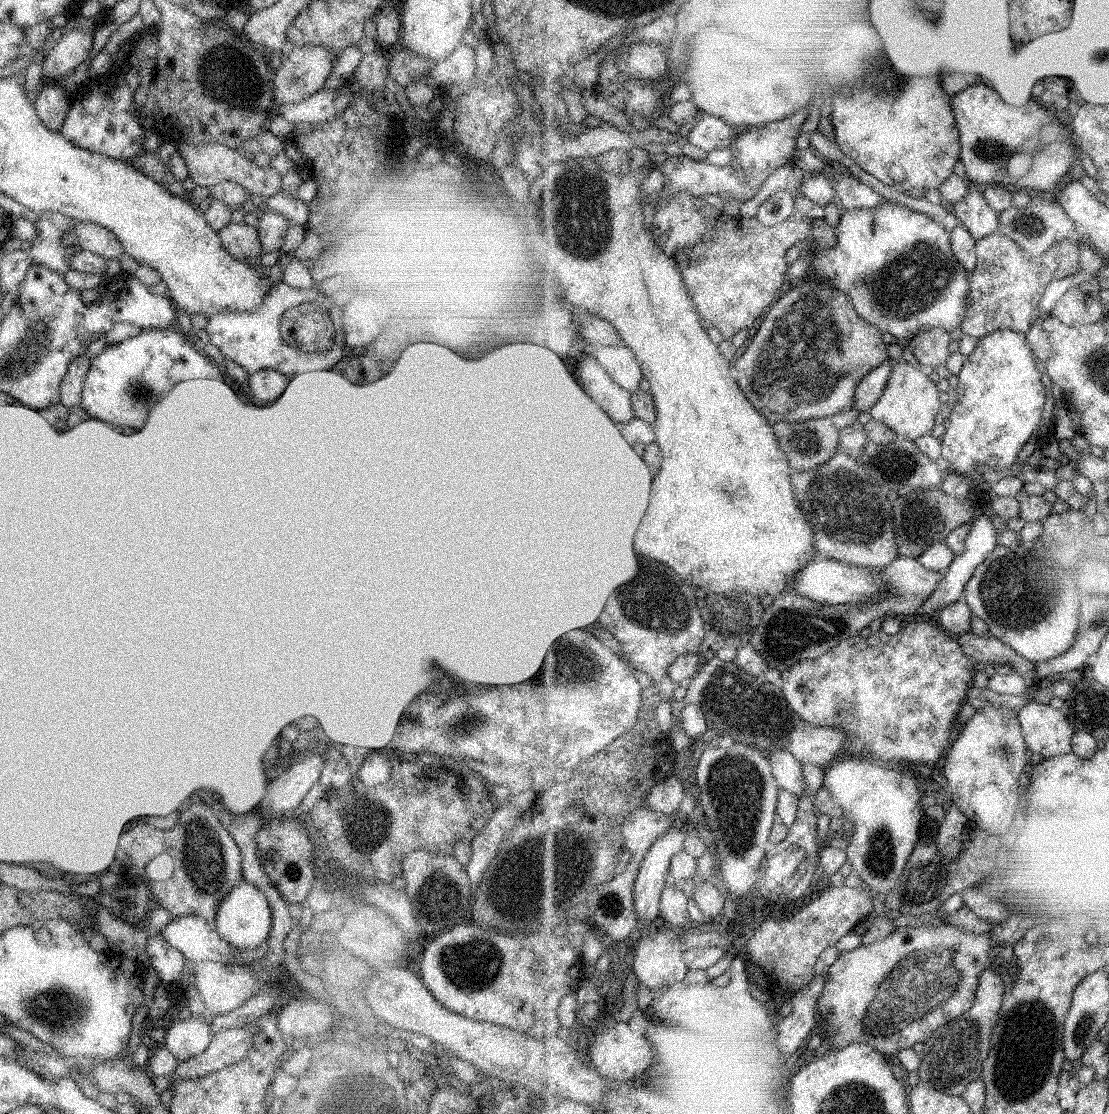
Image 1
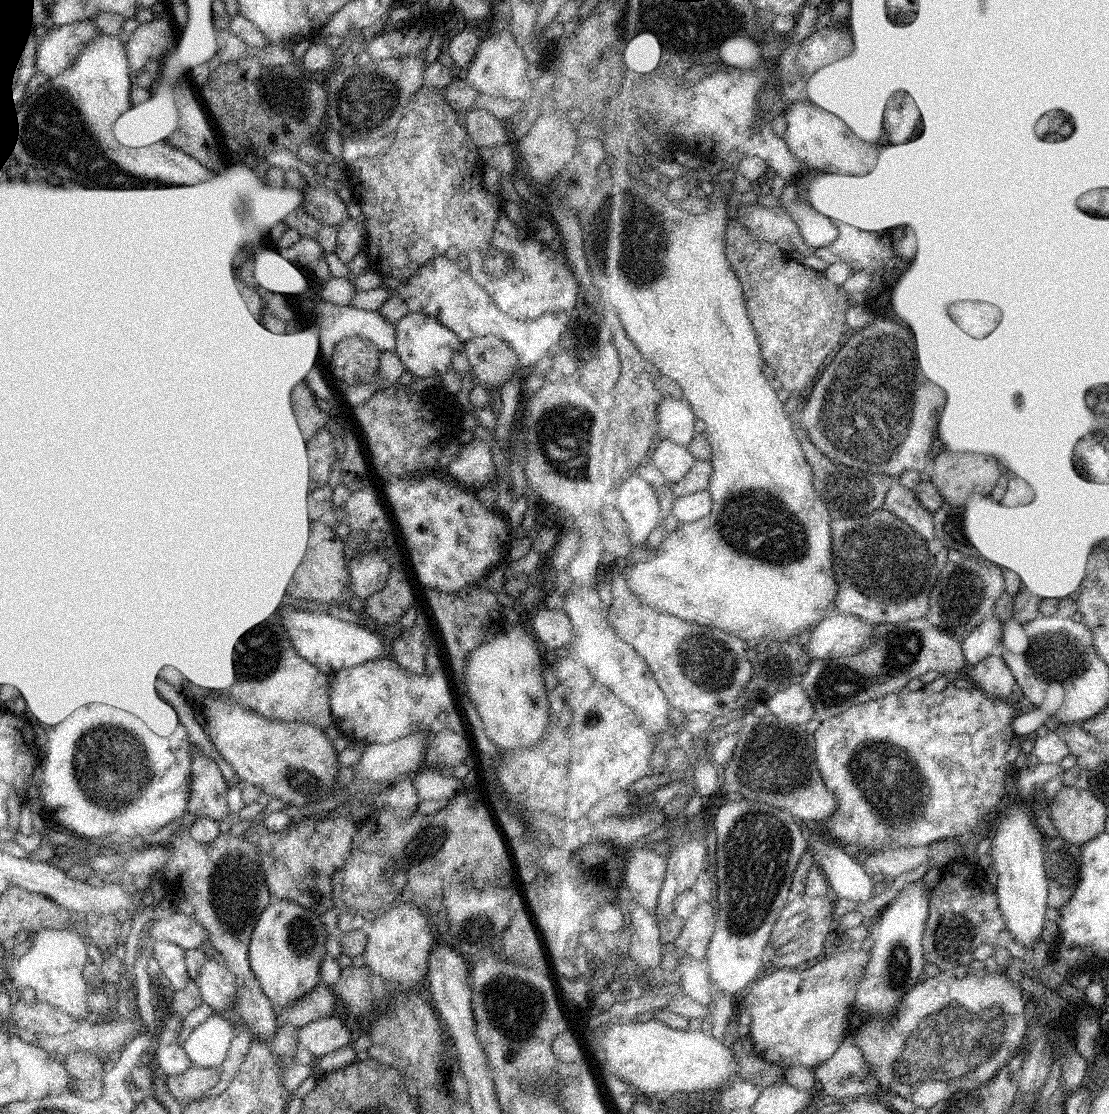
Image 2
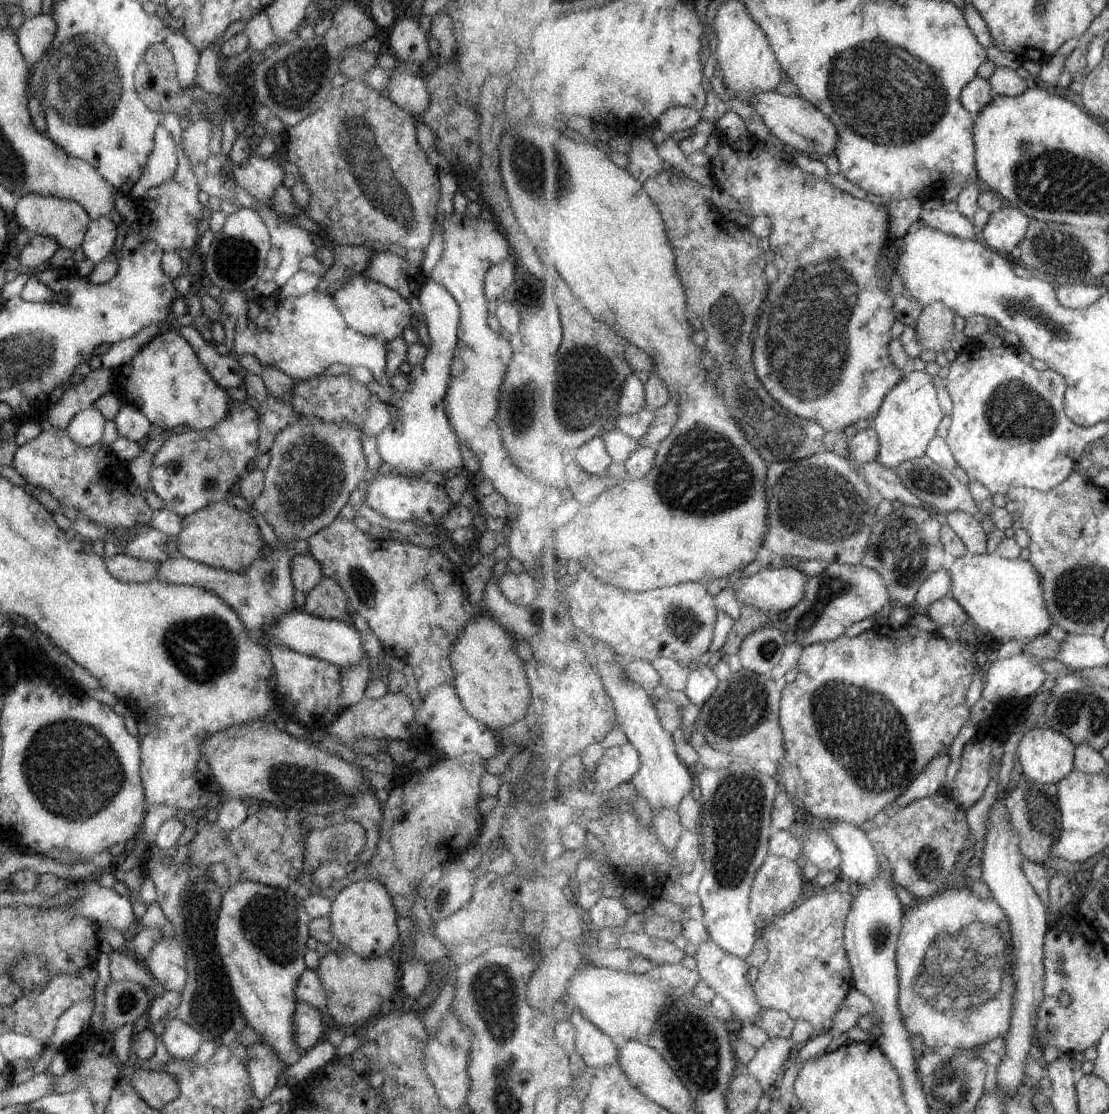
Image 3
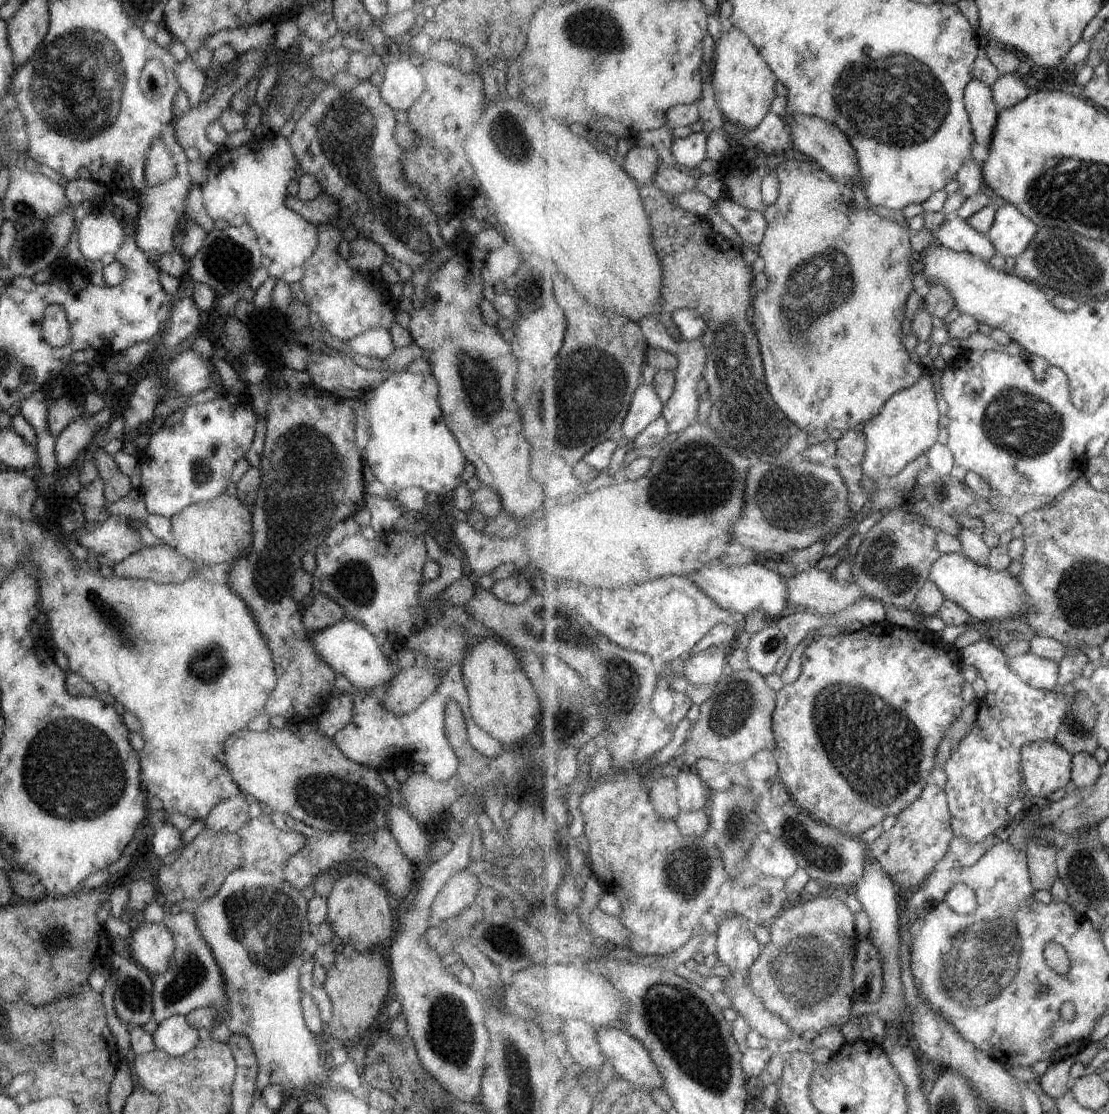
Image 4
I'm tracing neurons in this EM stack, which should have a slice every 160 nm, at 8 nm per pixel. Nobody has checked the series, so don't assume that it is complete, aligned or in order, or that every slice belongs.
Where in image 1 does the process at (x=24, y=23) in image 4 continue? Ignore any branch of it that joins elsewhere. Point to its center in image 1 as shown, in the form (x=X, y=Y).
(x=67, y=54)

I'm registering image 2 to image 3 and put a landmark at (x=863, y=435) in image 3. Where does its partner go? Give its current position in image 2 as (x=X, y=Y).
(x=919, y=493)

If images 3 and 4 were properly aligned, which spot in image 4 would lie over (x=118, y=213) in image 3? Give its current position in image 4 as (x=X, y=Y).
(x=118, y=213)

